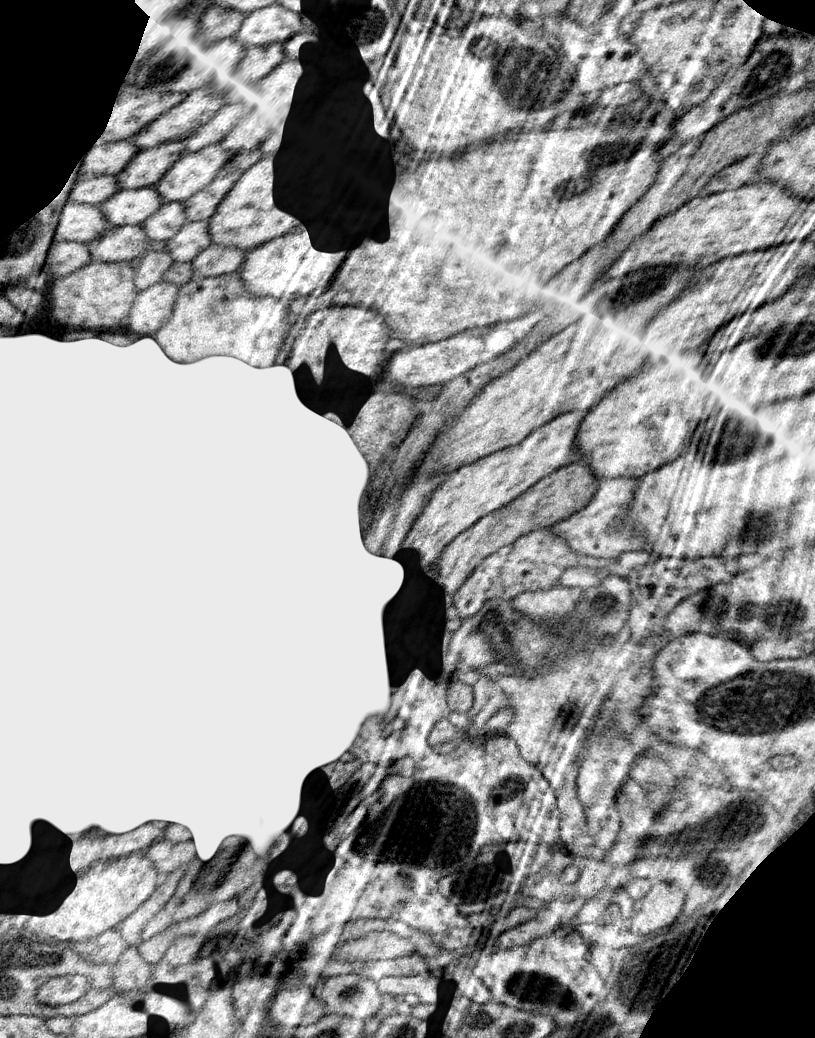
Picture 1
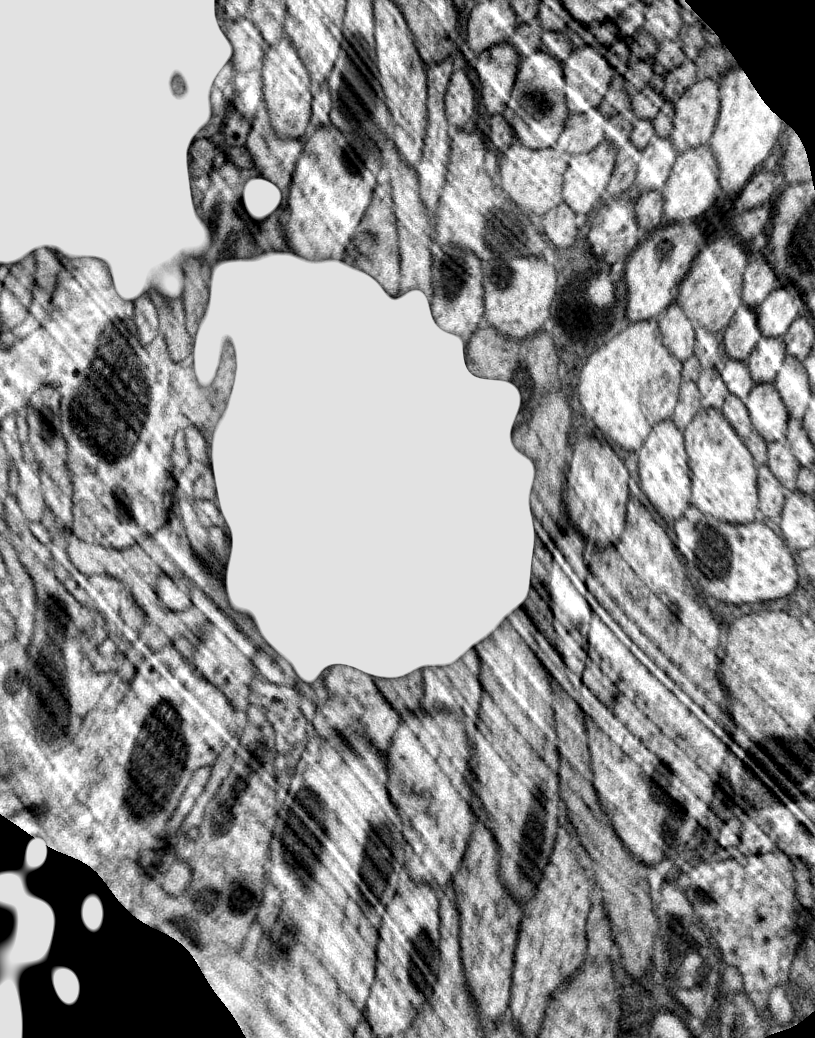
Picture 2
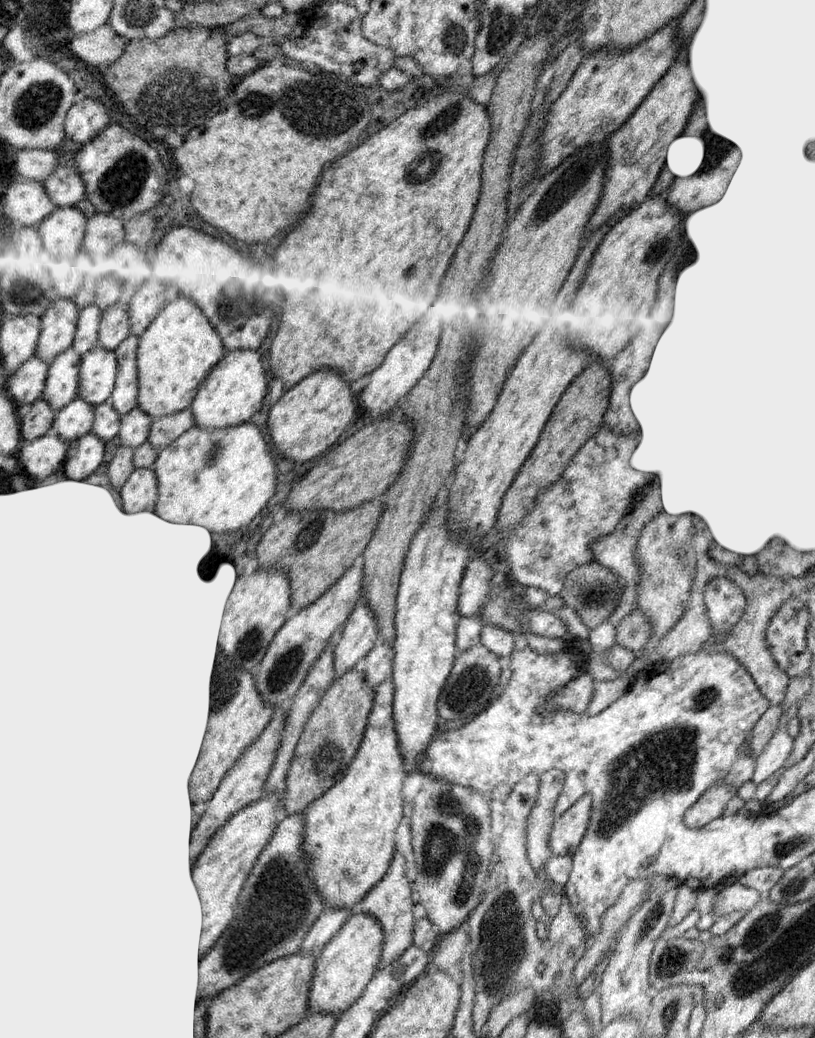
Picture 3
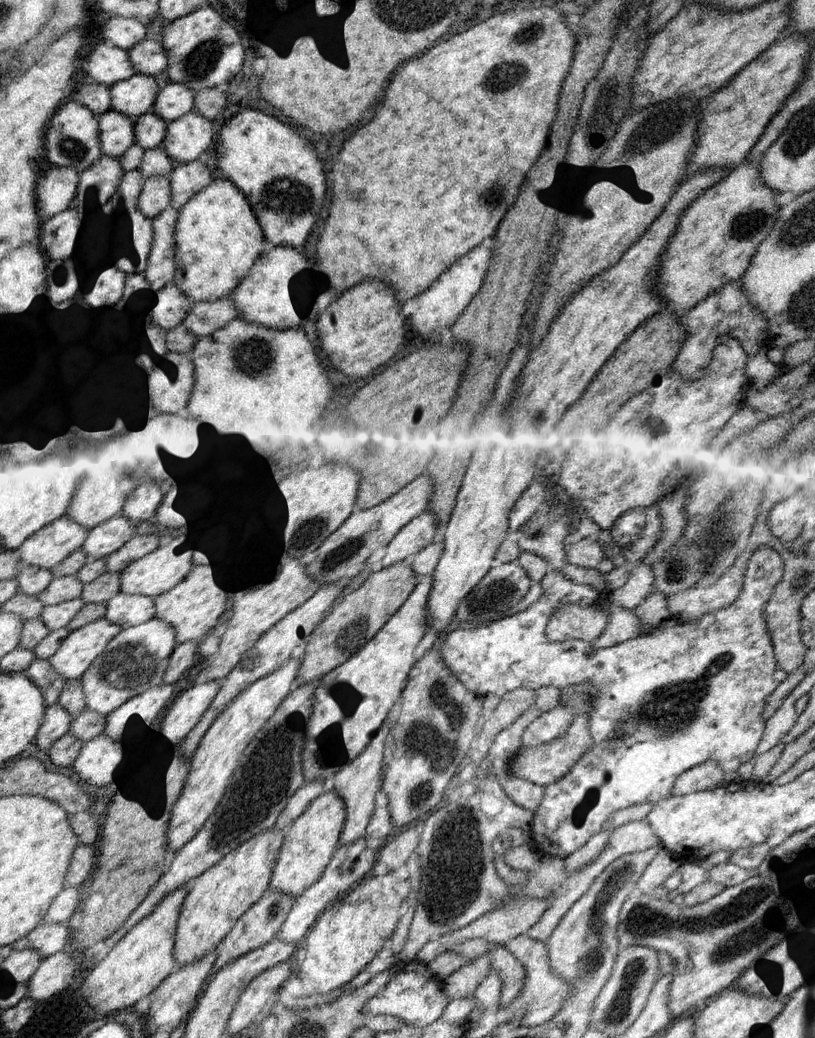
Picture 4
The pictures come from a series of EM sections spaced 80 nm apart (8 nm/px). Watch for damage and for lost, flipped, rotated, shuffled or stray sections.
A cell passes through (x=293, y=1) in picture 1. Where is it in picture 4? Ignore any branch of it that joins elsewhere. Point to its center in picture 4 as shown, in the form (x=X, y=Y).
(x=149, y=58)

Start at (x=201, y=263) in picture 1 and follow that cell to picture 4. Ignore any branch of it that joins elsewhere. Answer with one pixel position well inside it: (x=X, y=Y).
(x=204, y=319)

